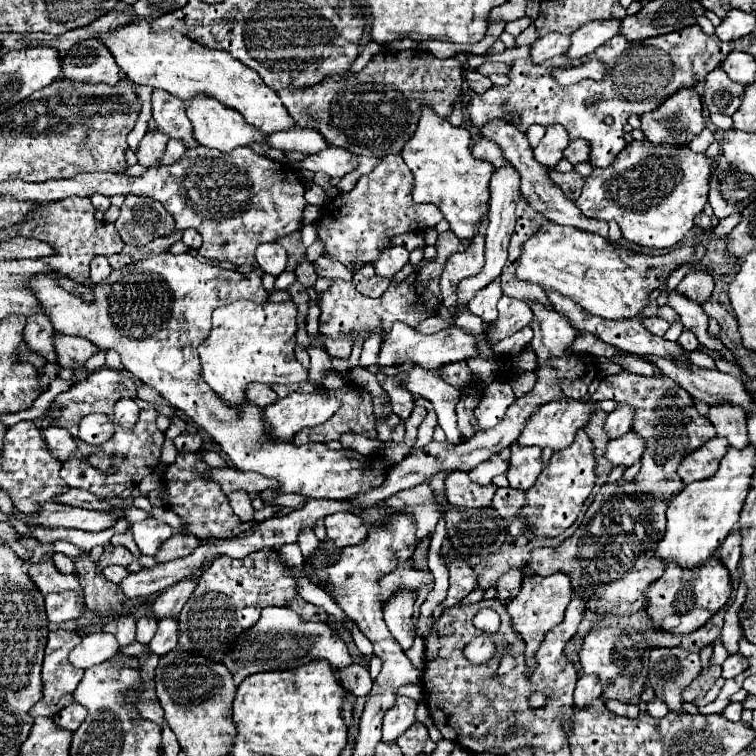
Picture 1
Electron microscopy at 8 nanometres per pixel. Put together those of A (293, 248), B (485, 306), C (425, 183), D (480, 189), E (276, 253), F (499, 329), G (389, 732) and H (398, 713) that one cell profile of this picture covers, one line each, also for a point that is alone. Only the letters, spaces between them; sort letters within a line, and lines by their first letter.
A
B
C D
E
F
G H

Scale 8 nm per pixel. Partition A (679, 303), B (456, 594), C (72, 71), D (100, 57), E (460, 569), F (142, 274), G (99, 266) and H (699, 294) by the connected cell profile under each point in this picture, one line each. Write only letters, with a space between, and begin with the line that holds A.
A
B E
C D
F
G
H

